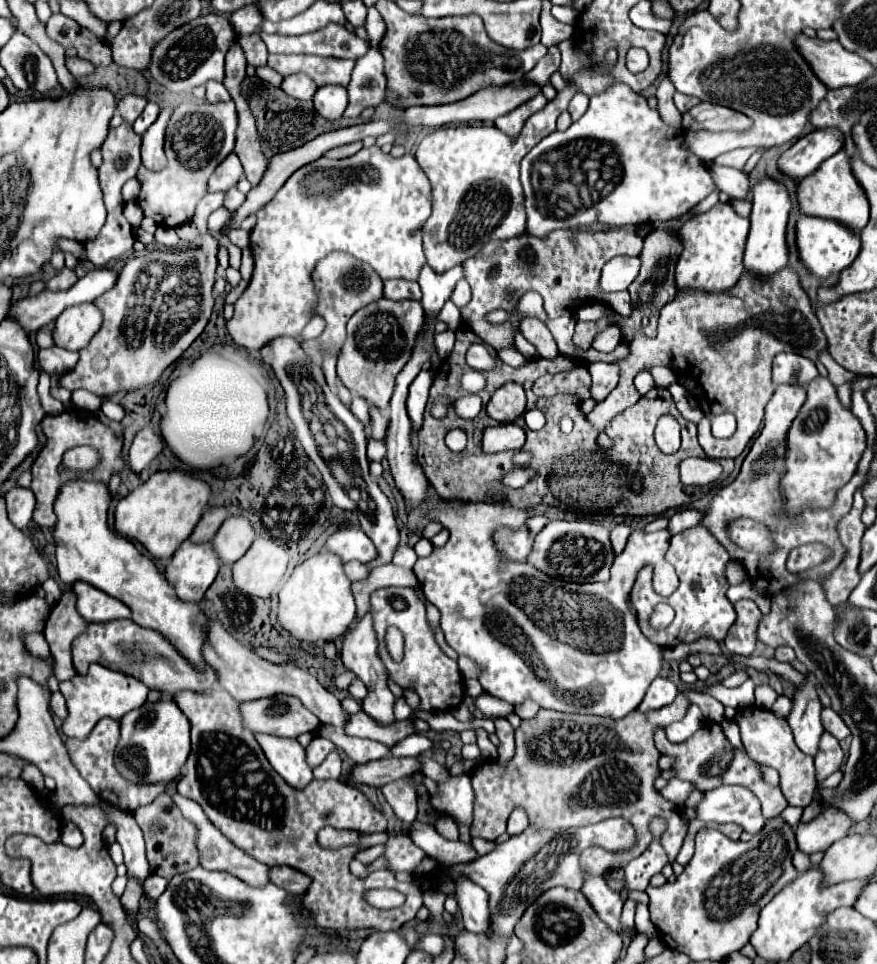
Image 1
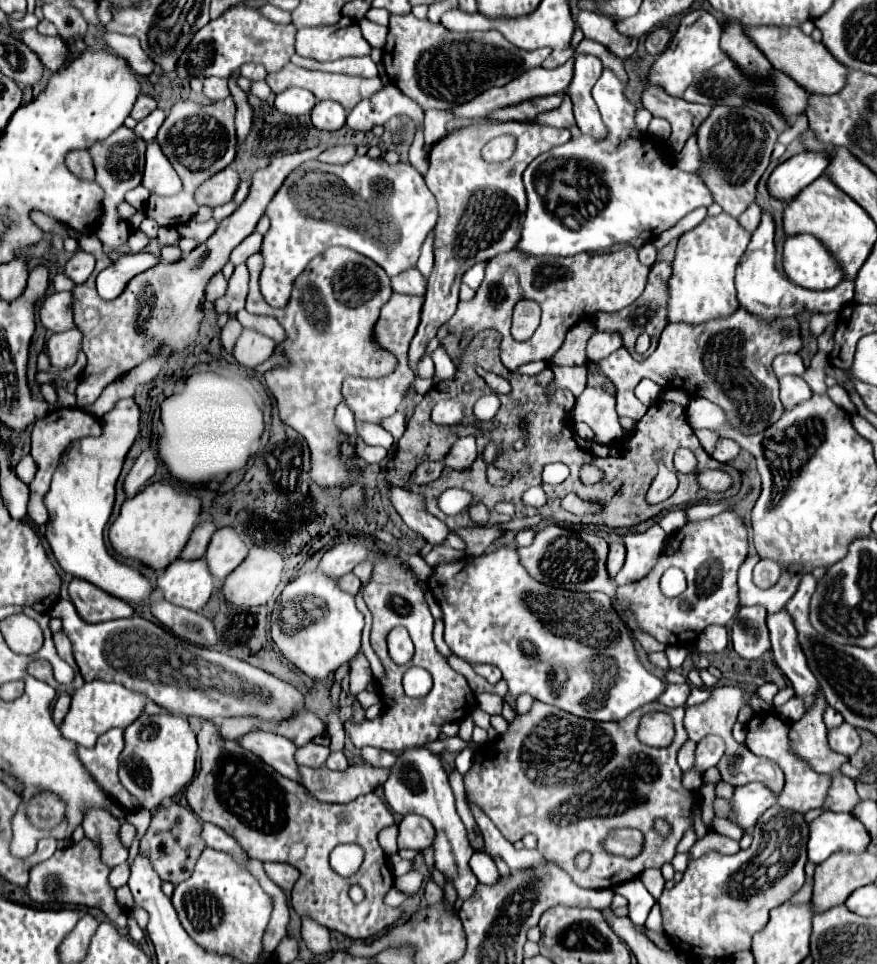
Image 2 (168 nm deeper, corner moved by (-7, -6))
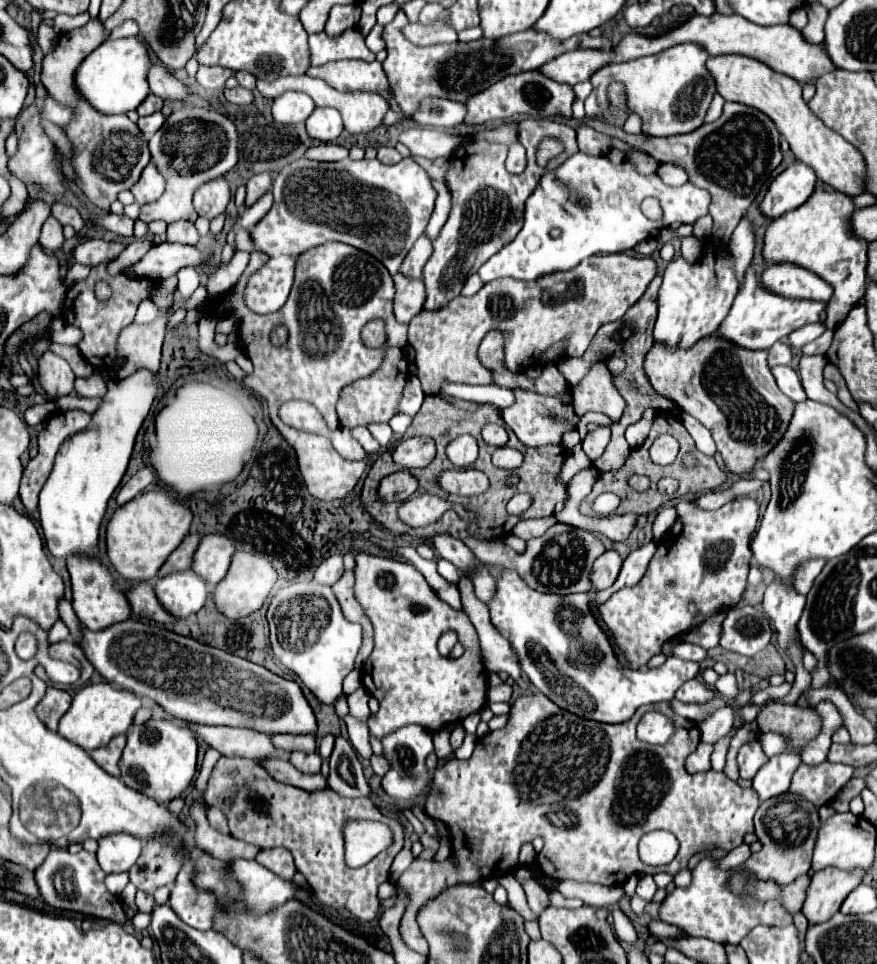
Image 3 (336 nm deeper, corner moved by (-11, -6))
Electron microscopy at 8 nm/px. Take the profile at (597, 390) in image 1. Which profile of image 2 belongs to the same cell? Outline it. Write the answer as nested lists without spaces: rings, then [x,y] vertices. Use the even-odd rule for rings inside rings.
[[[589,386],[577,398],[575,422],[585,422],[595,432],[595,442],[615,444],[623,438],[623,426],[615,412],[615,396],[603,386]]]

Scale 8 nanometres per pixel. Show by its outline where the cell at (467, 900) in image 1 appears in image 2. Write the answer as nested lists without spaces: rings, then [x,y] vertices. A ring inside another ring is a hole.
[[[421,746],[421,750],[405,750],[401,756],[397,756],[397,762],[391,768],[391,776],[387,778],[383,790],[385,790],[387,804],[397,814],[401,814],[401,816],[421,814],[433,822],[433,826],[435,826],[435,840],[433,840],[435,868],[445,876],[445,880],[449,880],[455,886],[461,902],[469,900],[473,890],[479,884],[477,876],[469,868],[469,858],[475,850],[467,842],[465,826],[455,810],[455,798],[453,798],[451,786],[447,782],[447,772],[443,770],[439,756],[431,754],[423,746]]]

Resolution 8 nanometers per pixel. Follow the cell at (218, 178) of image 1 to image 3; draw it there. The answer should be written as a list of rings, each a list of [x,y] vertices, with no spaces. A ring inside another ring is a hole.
[[[217,178],[211,180],[207,184],[203,184],[195,196],[193,196],[193,206],[195,212],[207,220],[213,220],[215,216],[223,214],[227,204],[231,200],[231,190],[229,184],[225,182],[225,178]]]

